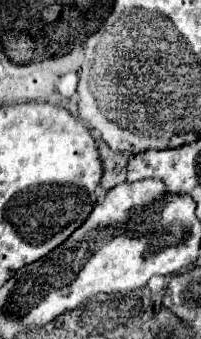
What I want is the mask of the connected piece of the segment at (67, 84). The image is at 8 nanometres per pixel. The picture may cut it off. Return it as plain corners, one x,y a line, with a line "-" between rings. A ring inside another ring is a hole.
70,72
70,74
62,76
62,78
58,78
56,88
64,98
70,98
76,92
76,82
78,82
78,76
74,72

